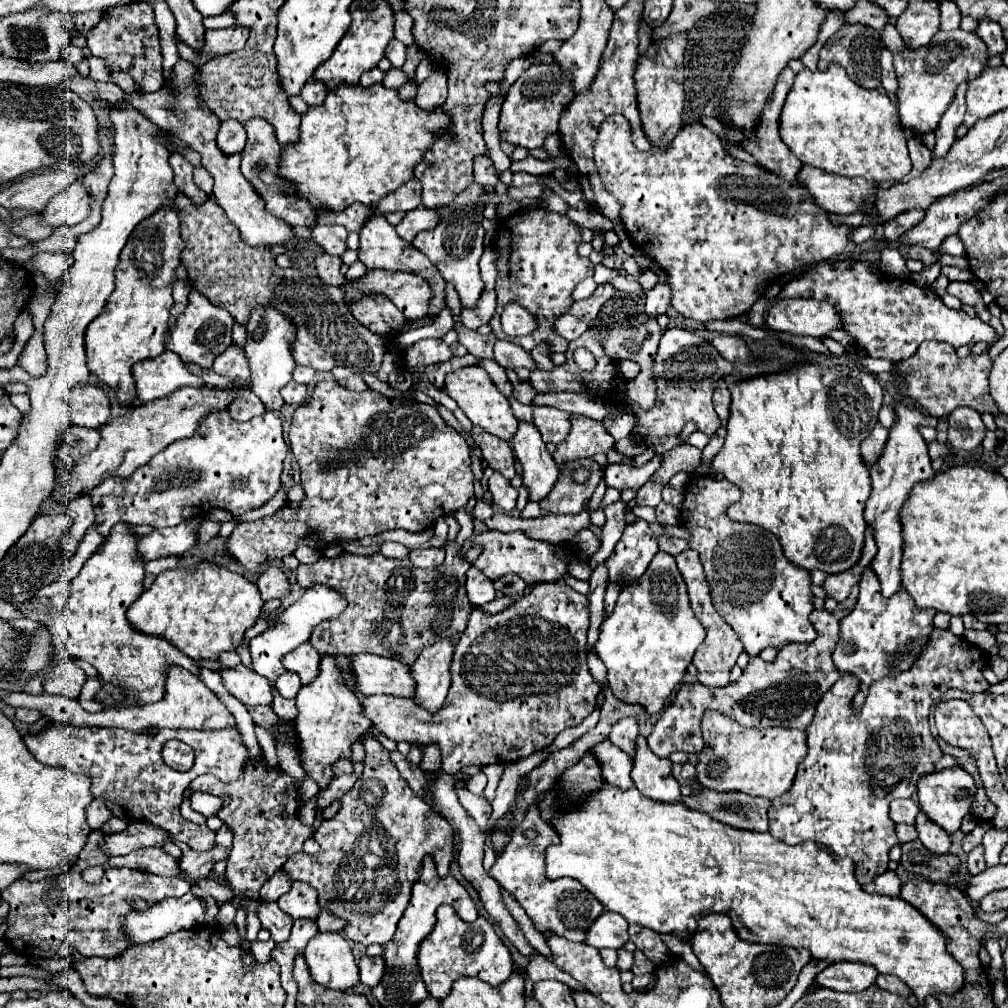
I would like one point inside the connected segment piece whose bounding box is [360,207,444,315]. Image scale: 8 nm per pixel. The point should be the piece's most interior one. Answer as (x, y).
(380, 247)

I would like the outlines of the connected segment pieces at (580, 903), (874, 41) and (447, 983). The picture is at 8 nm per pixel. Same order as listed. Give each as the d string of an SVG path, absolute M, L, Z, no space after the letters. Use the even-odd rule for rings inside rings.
M540 797L536 799L536 803L528 807L524 819L512 831L512 839L506 845L504 853L496 859L494 867L490 869L490 877L494 877L504 889L508 889L516 897L516 901L524 907L524 911L534 921L540 933L552 931L570 941L584 941L584 933L588 925L592 925L592 921L604 911L604 905L600 905L600 901L596 901L596 897L592 897L592 893L588 893L588 889L584 889L584 885L576 879L546 877L544 851L550 843L558 843L560 835L550 821L542 819L538 805L540 805ZM528 829L536 831L534 839L528 839L524 835L524 831Z
M844 23L836 35L832 35L826 45L820 51L820 63L818 69L826 69L828 63L838 63L846 69L848 77L856 81L864 89L876 89L882 91L880 85L880 49L882 49L882 37L876 29L860 25L860 23Z
M440 905L436 927L420 943L418 967L420 967L428 993L434 999L444 999L444 997L448 997L452 983L462 975L480 977L482 981L490 983L492 987L504 983L504 979L508 979L508 975L512 973L514 961L510 957L508 947L502 943L502 939L498 937L498 933L494 931L494 927L488 919L478 917L476 921L466 923L464 919L458 917L454 907Z

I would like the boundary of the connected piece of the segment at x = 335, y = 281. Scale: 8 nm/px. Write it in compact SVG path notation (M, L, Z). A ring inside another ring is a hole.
M332 255L316 257L316 271L322 285L330 287L330 285L340 285L344 281L344 277L340 275L340 265L342 265L340 257L332 257Z

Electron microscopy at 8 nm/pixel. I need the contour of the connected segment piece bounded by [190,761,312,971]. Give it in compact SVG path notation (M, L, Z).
M248 761L248 773L244 773L244 779L234 781L232 785L224 785L218 779L196 779L196 787L190 787L192 791L206 791L214 795L224 797L224 805L218 811L218 817L232 829L234 833L234 857L228 857L228 869L226 879L234 893L234 897L240 899L240 905L236 907L234 925L238 929L240 937L240 949L244 953L242 965L250 971L254 969L254 955L250 951L250 943L246 939L246 891L260 891L262 885L272 877L284 861L302 851L302 843L312 837L312 829L298 823L298 810L301 807L298 799L298 791L294 781L282 773L274 771L266 765L266 761Z

